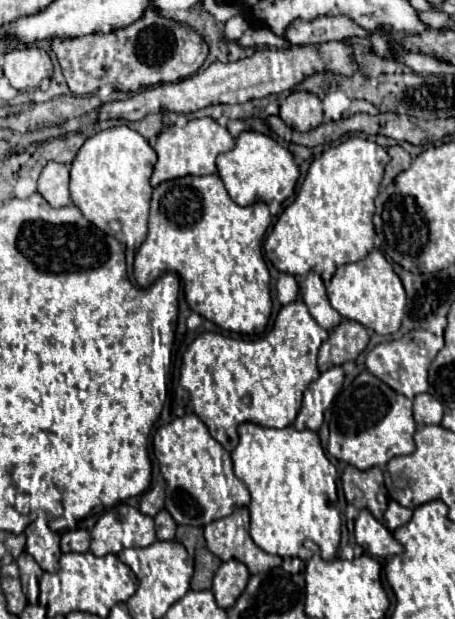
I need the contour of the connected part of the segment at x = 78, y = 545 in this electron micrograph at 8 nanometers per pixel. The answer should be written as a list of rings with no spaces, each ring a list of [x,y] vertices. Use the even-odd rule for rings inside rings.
[[[85,529],[67,530],[61,535],[60,550],[62,553],[84,553],[89,550],[90,541],[90,533]]]

